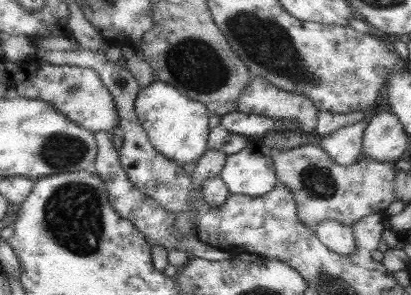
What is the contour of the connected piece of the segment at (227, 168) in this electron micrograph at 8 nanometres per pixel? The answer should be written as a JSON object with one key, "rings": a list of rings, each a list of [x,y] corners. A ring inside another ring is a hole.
{"rings":[[[240,150],[226,156],[220,170],[220,180],[230,194],[236,196],[264,196],[276,186],[276,174],[272,168],[272,158],[260,152]]]}

